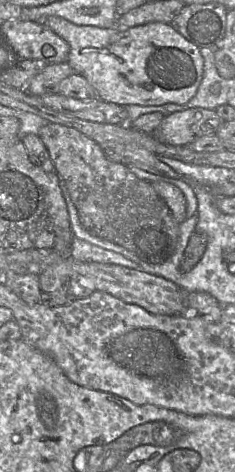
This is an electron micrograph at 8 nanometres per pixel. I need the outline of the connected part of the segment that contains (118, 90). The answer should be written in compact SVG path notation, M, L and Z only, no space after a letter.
M50 16L39 23L46 25L69 44L66 63L74 73L83 76L105 102L122 106L158 106L167 103L186 105L195 96L201 83L204 59L200 47L187 40L168 23L150 22L128 29L99 28L76 25L58 16Z

